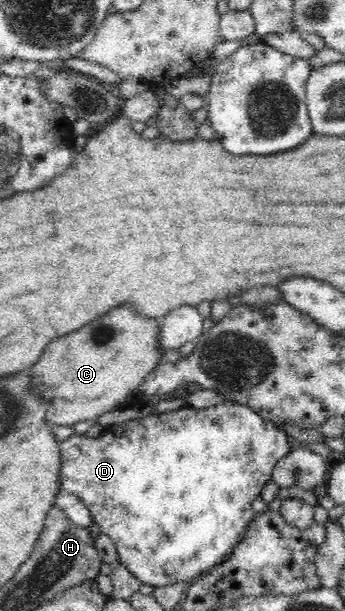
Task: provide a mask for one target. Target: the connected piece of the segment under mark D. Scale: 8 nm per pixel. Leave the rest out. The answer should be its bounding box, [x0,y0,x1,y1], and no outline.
[60,401,291,587]

